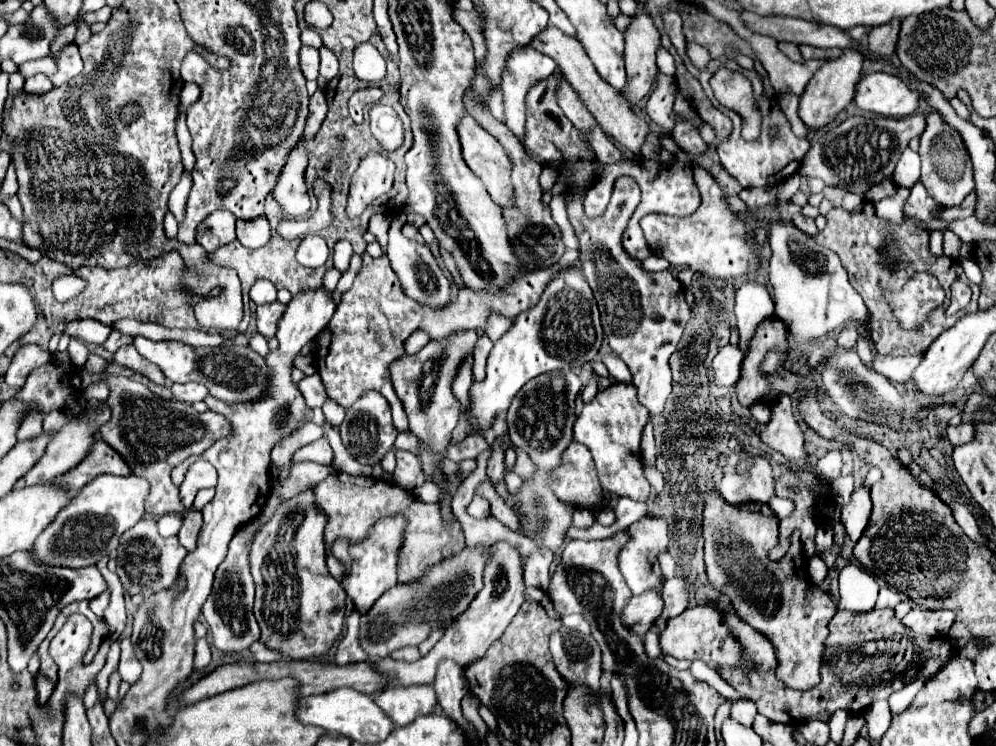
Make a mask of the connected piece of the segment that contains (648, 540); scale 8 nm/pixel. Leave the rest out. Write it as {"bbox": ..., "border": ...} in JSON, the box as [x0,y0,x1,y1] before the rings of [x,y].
{"bbox":[621,516,669,594],"border":[[[647,516],[639,522],[633,522],[629,528],[629,544],[621,550],[621,574],[625,576],[629,588],[633,594],[643,594],[647,590],[655,590],[657,594],[663,592],[663,576],[659,570],[655,570],[655,558],[657,554],[665,552],[669,546],[669,528],[667,520],[661,516]]]}

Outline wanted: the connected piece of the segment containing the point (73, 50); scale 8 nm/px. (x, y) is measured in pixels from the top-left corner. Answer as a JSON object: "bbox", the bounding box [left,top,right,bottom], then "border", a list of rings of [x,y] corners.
{"bbox":[51,44,83,86],"border":[[[69,44],[61,50],[61,58],[59,58],[59,70],[57,74],[51,76],[53,86],[61,86],[65,82],[69,82],[71,78],[75,78],[81,70],[83,70],[83,60],[79,56],[79,50],[75,44]]]}

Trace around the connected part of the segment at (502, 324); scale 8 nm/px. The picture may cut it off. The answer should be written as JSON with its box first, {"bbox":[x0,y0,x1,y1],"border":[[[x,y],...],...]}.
{"bbox":[485,314,513,342],"border":[[[493,314],[493,316],[489,316],[489,330],[487,330],[485,334],[491,338],[491,342],[497,342],[497,340],[499,340],[511,326],[513,326],[511,320]]]}

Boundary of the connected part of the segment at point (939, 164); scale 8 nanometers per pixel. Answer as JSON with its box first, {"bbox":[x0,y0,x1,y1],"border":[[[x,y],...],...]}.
{"bbox":[921,112,973,208],"border":[[[937,112],[927,114],[927,128],[921,134],[921,182],[925,184],[929,196],[945,208],[959,206],[969,192],[973,192],[973,168],[969,168],[969,154],[965,152],[965,144],[961,144],[961,136],[943,124]]]}

